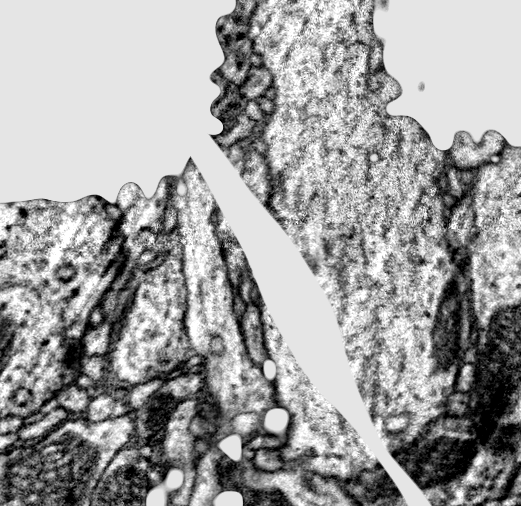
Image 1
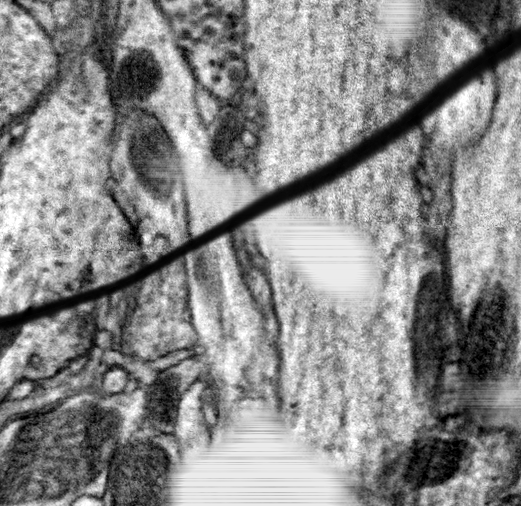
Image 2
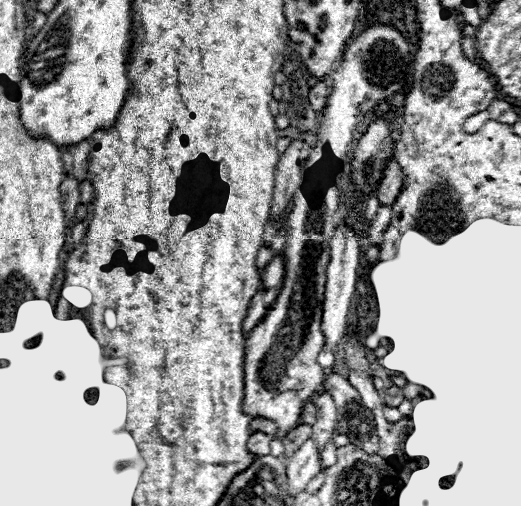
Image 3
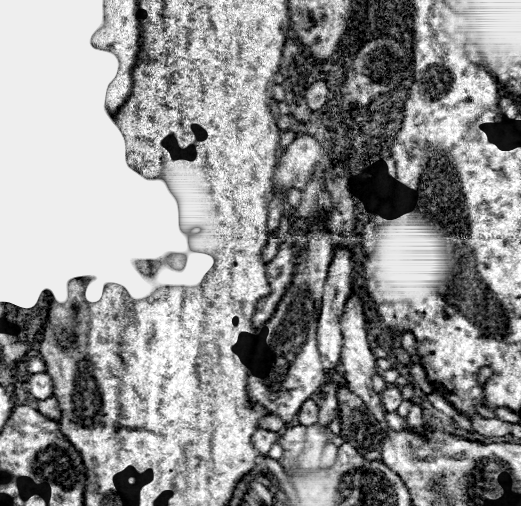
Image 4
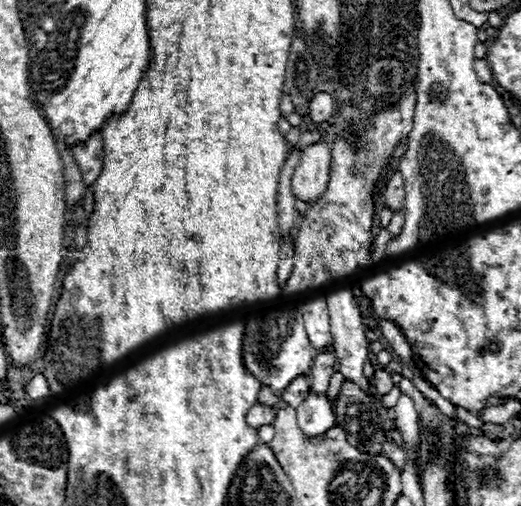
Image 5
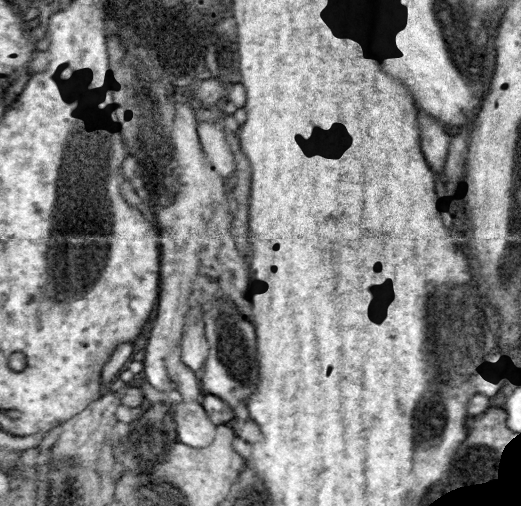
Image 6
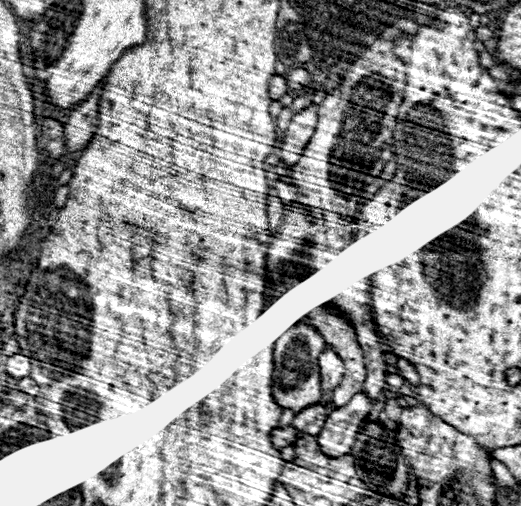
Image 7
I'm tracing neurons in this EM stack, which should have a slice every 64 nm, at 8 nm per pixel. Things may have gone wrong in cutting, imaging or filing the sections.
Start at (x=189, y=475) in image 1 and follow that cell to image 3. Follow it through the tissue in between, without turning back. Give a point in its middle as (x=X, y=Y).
(x=326, y=419)

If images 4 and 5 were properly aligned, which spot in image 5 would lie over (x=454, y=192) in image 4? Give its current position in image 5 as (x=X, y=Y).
(x=463, y=212)

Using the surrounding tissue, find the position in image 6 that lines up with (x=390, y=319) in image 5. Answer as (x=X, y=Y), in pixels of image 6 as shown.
(x=121, y=339)

